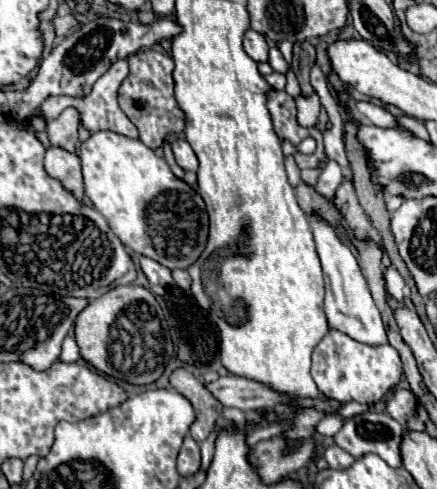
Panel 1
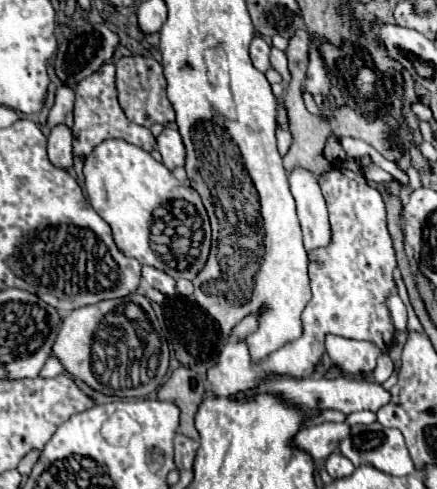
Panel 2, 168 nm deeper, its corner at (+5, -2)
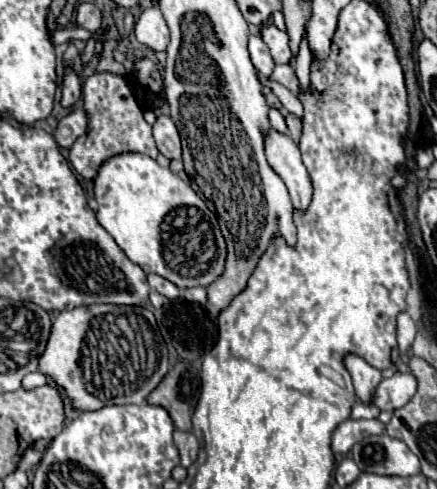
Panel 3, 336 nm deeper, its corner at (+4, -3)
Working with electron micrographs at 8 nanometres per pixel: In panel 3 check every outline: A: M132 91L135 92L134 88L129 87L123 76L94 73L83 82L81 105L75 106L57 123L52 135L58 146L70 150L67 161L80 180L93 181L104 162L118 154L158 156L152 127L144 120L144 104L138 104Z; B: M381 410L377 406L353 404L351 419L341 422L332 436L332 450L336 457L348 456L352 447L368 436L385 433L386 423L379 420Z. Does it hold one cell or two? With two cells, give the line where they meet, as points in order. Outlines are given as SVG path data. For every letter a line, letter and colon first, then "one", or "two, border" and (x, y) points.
A: two, border (81, 104), (87, 113), (88, 123), (85, 131), (68, 148)
B: two, border (378, 417), (364, 418), (351, 419)

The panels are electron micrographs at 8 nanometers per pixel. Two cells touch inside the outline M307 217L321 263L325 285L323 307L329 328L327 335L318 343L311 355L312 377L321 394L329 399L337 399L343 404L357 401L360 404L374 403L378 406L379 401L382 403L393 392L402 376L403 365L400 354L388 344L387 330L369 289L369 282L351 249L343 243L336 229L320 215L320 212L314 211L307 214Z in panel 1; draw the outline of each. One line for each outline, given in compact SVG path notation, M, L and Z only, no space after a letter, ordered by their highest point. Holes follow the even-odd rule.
M314 211L307 214L307 217L321 263L325 285L323 307L329 330L344 332L344 335L369 347L379 347L388 343L387 330L380 311L372 297L367 277L363 274L355 255L320 212Z
M335 329L328 331L311 355L311 374L319 391L343 404L357 401L360 404L380 405L379 401L382 403L393 392L402 373L400 354L392 345L385 343L379 347L369 347Z

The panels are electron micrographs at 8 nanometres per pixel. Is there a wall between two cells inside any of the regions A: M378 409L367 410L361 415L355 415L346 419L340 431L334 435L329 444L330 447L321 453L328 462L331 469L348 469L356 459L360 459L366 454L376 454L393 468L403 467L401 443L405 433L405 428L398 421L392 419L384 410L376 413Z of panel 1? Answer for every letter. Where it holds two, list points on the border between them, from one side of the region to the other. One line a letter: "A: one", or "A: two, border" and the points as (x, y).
A: two, border (331, 443), (335, 443), (343, 448), (354, 460)

